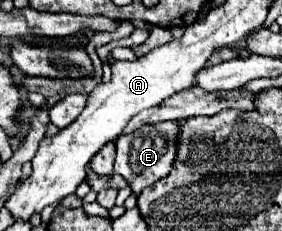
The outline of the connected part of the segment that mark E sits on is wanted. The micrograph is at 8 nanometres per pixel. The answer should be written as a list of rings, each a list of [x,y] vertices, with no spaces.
[[[161,122],[161,124],[141,126],[133,134],[117,138],[117,142],[115,142],[115,146],[117,146],[115,172],[127,180],[127,184],[135,196],[139,196],[143,188],[155,184],[165,174],[169,174],[169,166],[173,164],[175,142],[177,142],[177,122]]]

